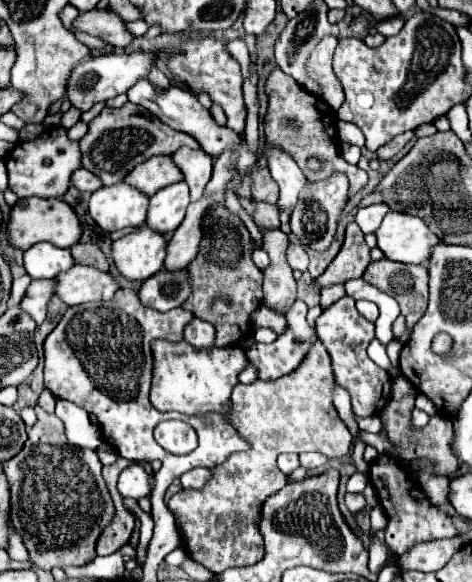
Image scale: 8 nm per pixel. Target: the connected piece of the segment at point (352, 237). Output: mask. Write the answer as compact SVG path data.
M357 223L347 225L347 235L341 251L331 261L331 265L325 269L325 273L315 279L317 287L329 287L335 283L345 283L349 279L361 277L367 265L371 263L371 249L363 239L363 233Z

